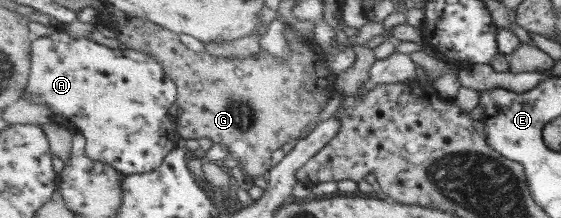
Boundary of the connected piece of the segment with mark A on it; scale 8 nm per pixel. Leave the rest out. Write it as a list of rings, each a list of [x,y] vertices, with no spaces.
[[[61,26],[47,27],[46,36],[33,38],[32,67],[25,98],[45,103],[53,113],[73,120],[85,135],[87,156],[95,162],[113,166],[125,175],[148,173],[159,168],[173,150],[173,130],[175,146],[183,140],[182,134],[177,134],[177,128],[173,128],[177,126],[177,117],[169,112],[177,100],[177,83],[169,78],[163,63],[143,51],[108,48],[87,35],[74,38]]]

